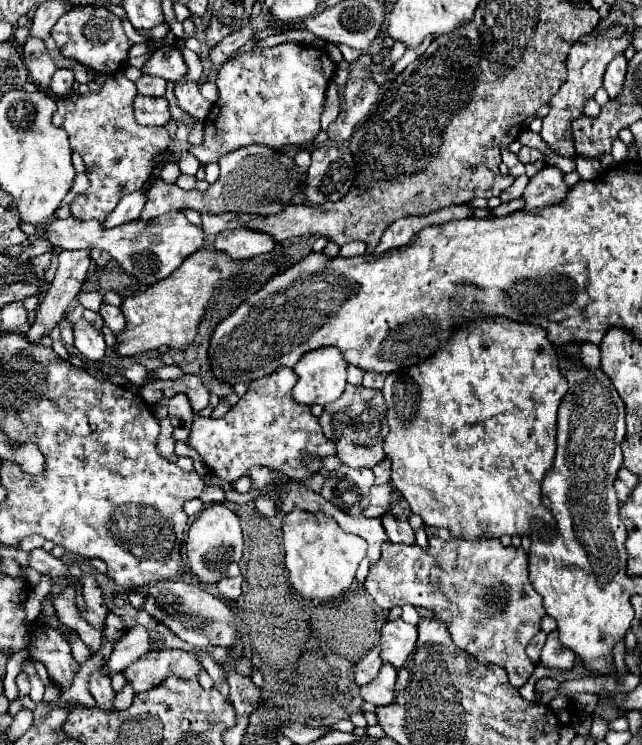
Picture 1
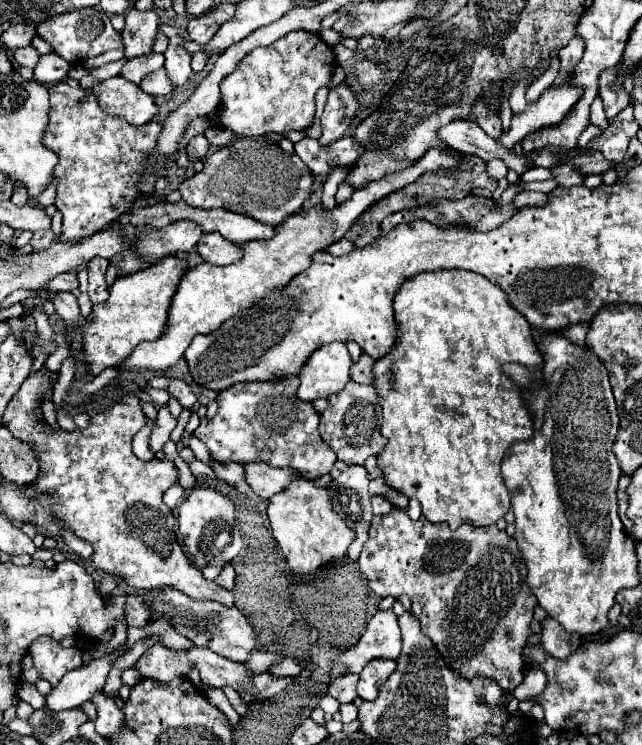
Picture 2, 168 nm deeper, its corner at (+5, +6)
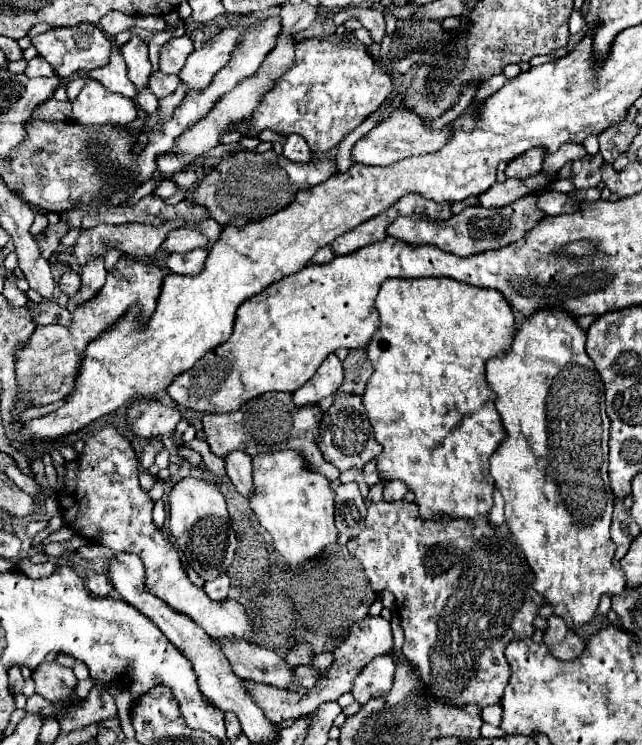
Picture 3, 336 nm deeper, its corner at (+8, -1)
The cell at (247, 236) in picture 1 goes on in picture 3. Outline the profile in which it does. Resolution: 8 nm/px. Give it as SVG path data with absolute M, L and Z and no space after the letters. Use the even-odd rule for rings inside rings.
M197 248L197 250L191 250L187 254L169 254L167 256L167 266L175 274L195 276L195 274L199 274L203 270L207 254L209 254L209 250L205 250L205 248Z

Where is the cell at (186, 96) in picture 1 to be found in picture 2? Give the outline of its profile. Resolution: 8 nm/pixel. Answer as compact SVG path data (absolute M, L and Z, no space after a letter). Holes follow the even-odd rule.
M162 25L159 26L159 30L166 33L167 37L170 37L170 45L164 51L164 57L166 57L164 67L168 71L168 77L176 87L184 85L190 79L190 73L192 73L190 53L184 49L184 39L176 33L174 27Z

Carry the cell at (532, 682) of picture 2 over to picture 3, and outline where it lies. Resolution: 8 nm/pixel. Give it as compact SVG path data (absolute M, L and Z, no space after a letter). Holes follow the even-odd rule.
M500 704L486 706L482 709L483 721L499 727L502 720L502 707Z

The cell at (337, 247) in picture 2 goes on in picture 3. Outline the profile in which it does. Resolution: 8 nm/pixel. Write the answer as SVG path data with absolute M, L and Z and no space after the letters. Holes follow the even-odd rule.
M323 246L323 248L319 248L319 250L317 250L317 254L311 258L311 262L315 262L315 264L329 264L333 258L335 258L333 248Z

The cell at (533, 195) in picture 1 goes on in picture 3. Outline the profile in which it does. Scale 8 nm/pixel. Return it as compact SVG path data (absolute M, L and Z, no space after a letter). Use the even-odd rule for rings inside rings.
M601 154L591 156L589 160L577 160L573 164L573 174L571 174L571 182L573 186L579 188L593 188L601 182L601 174L599 174L599 166L603 164Z

